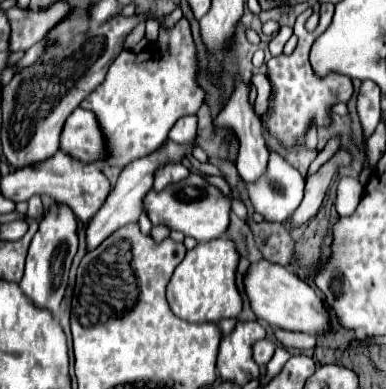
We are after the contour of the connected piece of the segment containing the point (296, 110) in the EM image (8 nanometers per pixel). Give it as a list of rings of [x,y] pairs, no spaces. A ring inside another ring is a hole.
[[[321,3],[321,21],[319,27],[309,33],[305,29],[305,21],[311,15],[311,9],[303,11],[295,21],[295,35],[299,37],[299,43],[295,51],[289,57],[273,57],[267,61],[267,77],[271,81],[271,95],[269,95],[269,109],[261,115],[263,125],[275,135],[287,149],[293,149],[301,143],[305,143],[305,135],[311,125],[315,127],[329,127],[331,125],[331,107],[337,103],[347,103],[353,95],[353,83],[347,75],[329,75],[325,79],[317,79],[309,65],[309,51],[315,43],[315,39],[329,27],[333,17],[333,3]]]

